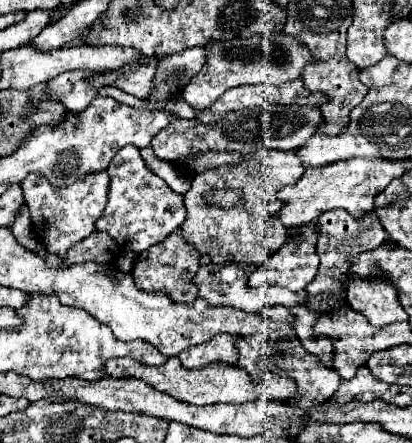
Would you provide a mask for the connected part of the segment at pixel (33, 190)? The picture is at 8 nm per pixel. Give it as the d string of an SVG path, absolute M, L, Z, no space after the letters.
M107 170L91 172L91 176L83 176L83 180L73 182L67 188L55 188L43 176L35 172L27 176L21 184L25 204L31 210L31 220L35 228L35 236L47 242L47 250L63 256L71 244L75 244L75 236L89 236L95 230L95 220L103 214L107 204L109 176Z

